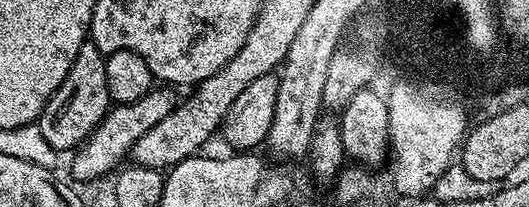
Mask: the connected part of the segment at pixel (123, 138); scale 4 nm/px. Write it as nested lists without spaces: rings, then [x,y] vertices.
[[[156,85],[153,86],[150,93],[146,93],[146,97],[142,97],[138,101],[115,104],[104,116],[104,120],[96,126],[91,137],[85,143],[80,144],[71,156],[71,159],[73,158],[73,177],[71,176],[71,178],[80,184],[88,183],[91,179],[100,179],[103,175],[110,174],[109,176],[111,176],[117,170],[116,162],[123,155],[127,156],[131,152],[138,137],[142,137],[142,133],[146,133],[146,129],[154,129],[154,125],[158,125],[158,121],[162,121],[177,107],[178,99],[175,99],[168,91],[171,90],[167,86]]]

